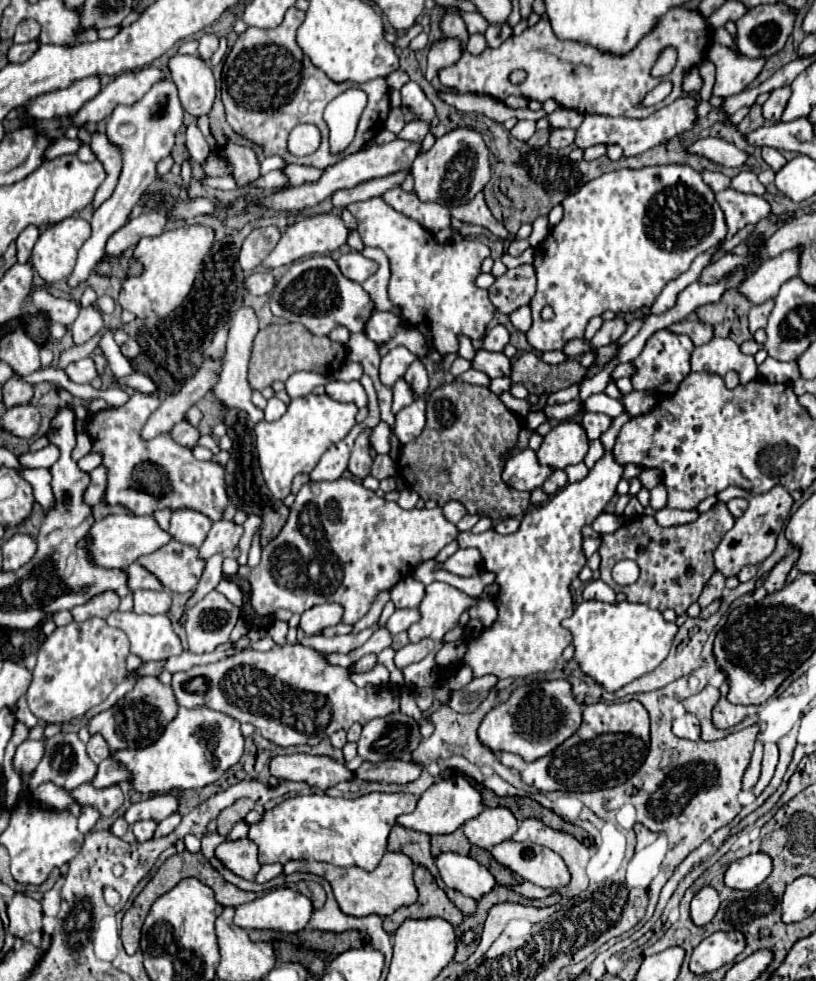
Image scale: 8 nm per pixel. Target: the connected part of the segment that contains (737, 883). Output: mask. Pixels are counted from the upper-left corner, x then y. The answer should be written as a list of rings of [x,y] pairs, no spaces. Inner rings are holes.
[[[765,852],[749,854],[741,860],[735,860],[727,874],[725,874],[725,886],[735,890],[751,890],[757,888],[773,870],[771,858]]]

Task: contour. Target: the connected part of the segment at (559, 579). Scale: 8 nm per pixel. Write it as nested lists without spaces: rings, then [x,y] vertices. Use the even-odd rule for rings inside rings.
[[[607,452],[581,482],[567,484],[545,504],[523,514],[519,530],[501,536],[495,530],[483,534],[461,532],[457,536],[459,548],[477,548],[483,568],[495,574],[499,584],[493,602],[497,606],[497,620],[491,628],[483,628],[477,636],[465,642],[467,652],[463,664],[473,670],[473,676],[495,674],[497,678],[525,678],[537,672],[553,672],[561,652],[571,644],[573,636],[561,626],[573,614],[571,582],[587,564],[583,554],[581,528],[605,510],[621,480],[623,466],[613,462]]]

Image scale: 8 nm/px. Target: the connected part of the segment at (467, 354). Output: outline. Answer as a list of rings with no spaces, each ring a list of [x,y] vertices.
[[[457,334],[457,340],[459,340],[459,356],[463,356],[463,358],[467,358],[471,362],[473,354],[475,354],[475,348],[473,348],[471,340],[467,336],[463,336],[463,334]]]

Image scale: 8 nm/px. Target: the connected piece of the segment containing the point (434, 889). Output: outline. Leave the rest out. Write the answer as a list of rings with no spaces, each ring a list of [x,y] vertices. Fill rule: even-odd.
[[[415,866],[415,886],[419,890],[419,904],[423,908],[399,908],[391,916],[383,918],[383,928],[387,934],[393,934],[405,918],[443,918],[451,922],[453,926],[463,922],[461,910],[455,908],[455,904],[447,898],[447,894],[435,884],[435,878],[429,874],[427,868]]]

